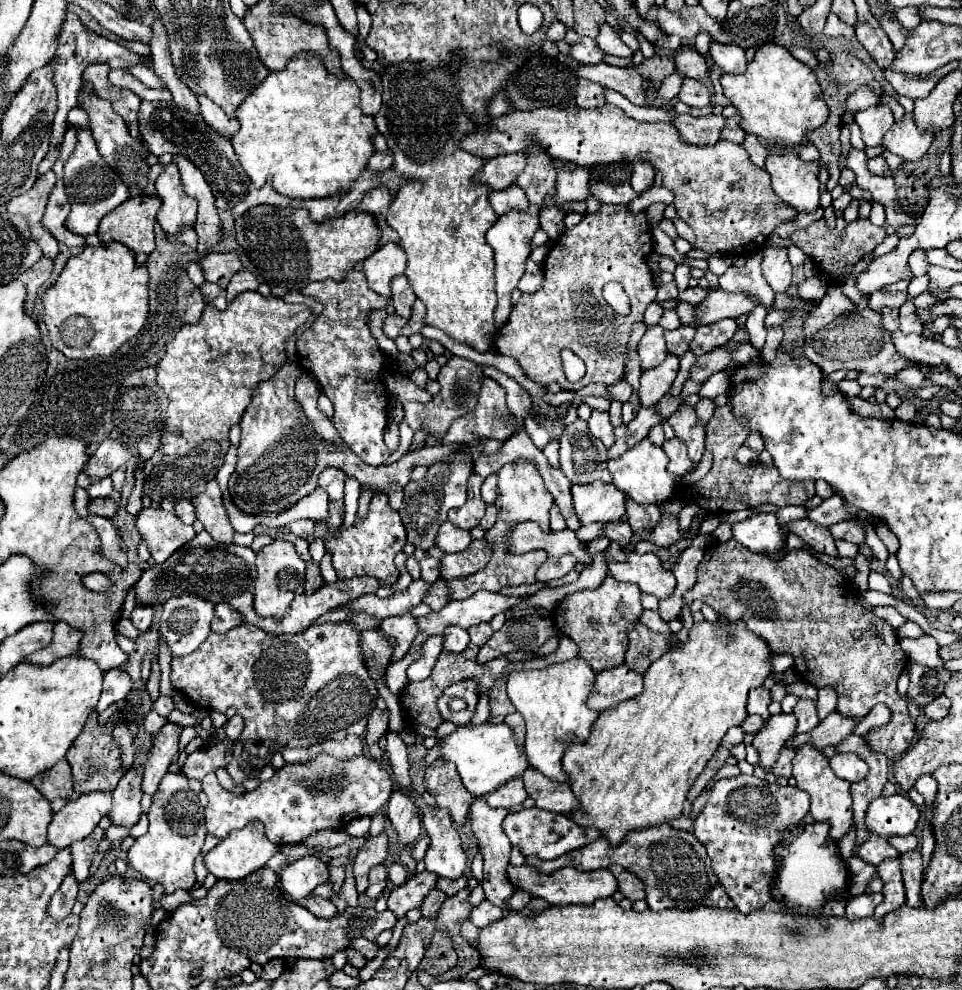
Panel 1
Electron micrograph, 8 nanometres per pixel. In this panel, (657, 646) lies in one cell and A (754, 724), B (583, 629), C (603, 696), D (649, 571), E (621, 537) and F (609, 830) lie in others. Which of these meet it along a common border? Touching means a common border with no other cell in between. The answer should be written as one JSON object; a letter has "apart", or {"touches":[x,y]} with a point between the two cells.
{"A":"apart","B":{"touches":[628,640]},"C":{"touches":[633,669]},"D":"apart","E":"apart","F":{"touches":[660,656]}}

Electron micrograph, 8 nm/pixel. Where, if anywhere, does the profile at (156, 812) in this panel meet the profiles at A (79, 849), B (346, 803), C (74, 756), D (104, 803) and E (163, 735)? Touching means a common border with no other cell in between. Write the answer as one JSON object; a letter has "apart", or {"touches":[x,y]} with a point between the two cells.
{"A":"apart","B":{"touches":[204,820]},"C":"apart","D":"apart","E":{"touches":[159,783]}}

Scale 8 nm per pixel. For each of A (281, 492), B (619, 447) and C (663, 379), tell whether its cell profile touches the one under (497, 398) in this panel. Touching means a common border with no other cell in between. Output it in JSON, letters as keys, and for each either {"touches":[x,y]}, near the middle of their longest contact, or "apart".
{"A":{"touches":[449,443]},"B":"apart","C":"apart"}

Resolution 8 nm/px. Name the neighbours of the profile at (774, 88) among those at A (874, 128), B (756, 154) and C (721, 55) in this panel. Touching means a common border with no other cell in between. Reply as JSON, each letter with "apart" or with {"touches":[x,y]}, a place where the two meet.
{"A":"apart","B":{"touches":[758,137]},"C":{"touches":[740,72]}}

